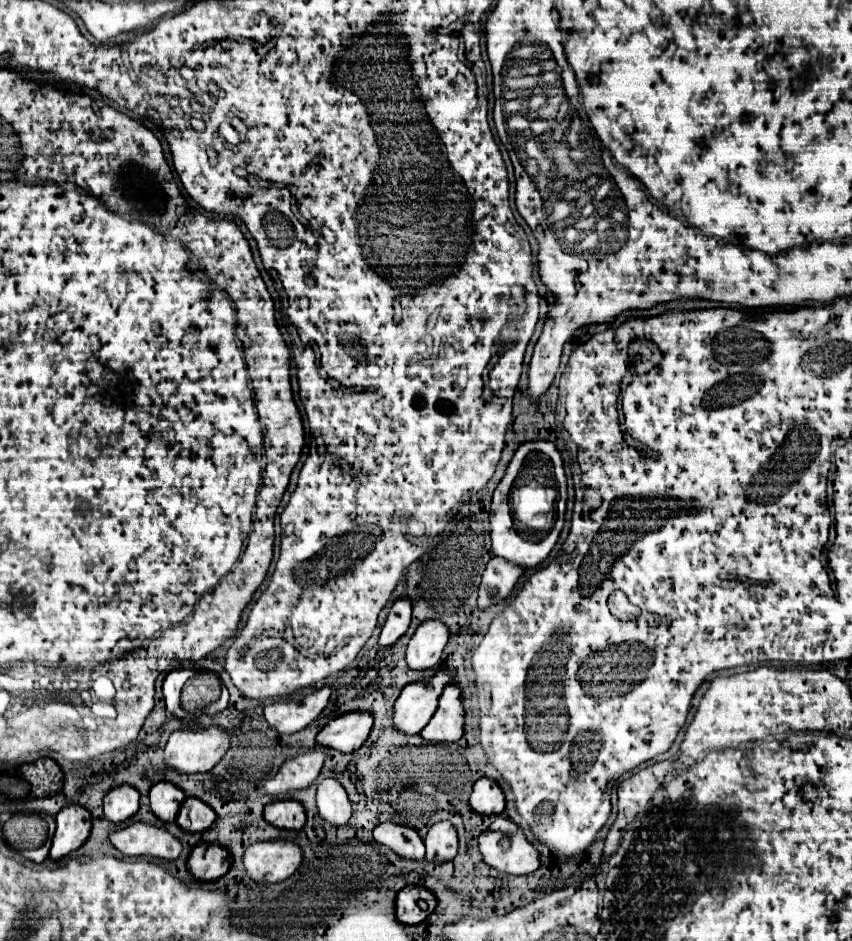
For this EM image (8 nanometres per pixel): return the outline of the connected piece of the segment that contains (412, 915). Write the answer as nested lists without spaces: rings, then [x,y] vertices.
[[[406,886],[396,898],[396,916],[402,924],[422,924],[436,910],[436,896],[422,886]]]

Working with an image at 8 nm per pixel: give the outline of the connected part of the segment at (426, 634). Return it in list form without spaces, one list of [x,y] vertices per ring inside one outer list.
[[[424,620],[408,642],[406,662],[412,670],[428,670],[440,662],[448,642],[448,626],[440,620]]]

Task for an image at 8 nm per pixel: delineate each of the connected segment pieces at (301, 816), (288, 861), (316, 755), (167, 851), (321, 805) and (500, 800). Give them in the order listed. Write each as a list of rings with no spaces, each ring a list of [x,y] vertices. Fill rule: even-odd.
[[[276,800],[276,802],[266,804],[264,818],[266,822],[278,828],[286,828],[286,830],[300,830],[306,822],[304,806],[296,800]]]
[[[270,840],[252,844],[244,854],[248,876],[260,884],[282,882],[302,864],[304,852],[290,840]]]
[[[310,750],[304,754],[298,754],[290,760],[286,760],[278,774],[274,774],[268,782],[266,782],[266,792],[272,796],[284,794],[288,790],[302,790],[306,786],[312,784],[312,780],[320,774],[320,768],[326,760],[326,752],[324,750]]]
[[[134,822],[122,830],[110,834],[110,842],[124,856],[156,856],[164,860],[174,860],[182,852],[180,840],[170,834],[164,826],[154,826],[148,822]]]
[[[326,778],[318,784],[318,812],[320,816],[336,826],[342,826],[352,816],[352,804],[344,786],[336,778]]]
[[[480,778],[474,784],[472,796],[470,796],[470,806],[474,812],[478,814],[500,814],[504,810],[506,798],[502,788],[498,786],[498,782],[494,782],[492,778]]]

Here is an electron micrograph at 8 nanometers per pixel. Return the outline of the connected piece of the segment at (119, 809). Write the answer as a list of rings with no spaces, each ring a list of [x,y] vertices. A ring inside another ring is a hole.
[[[120,784],[114,786],[106,796],[104,796],[104,816],[110,822],[124,822],[132,814],[138,812],[138,790],[130,784]]]

